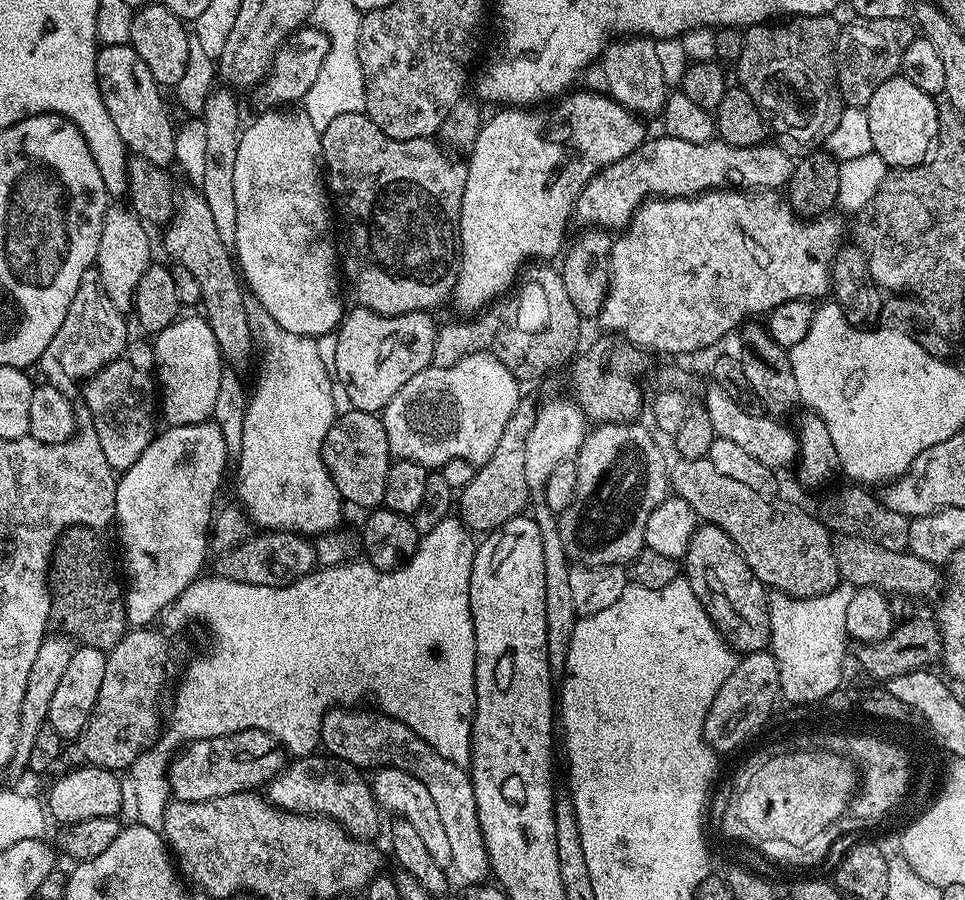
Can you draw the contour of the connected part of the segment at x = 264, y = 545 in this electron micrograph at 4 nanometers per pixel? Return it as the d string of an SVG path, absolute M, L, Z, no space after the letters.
M264 530L259 534L249 535L248 539L243 540L237 548L219 553L215 559L214 572L217 576L230 578L234 582L275 588L303 580L318 568L315 543L309 537L301 536L299 532Z

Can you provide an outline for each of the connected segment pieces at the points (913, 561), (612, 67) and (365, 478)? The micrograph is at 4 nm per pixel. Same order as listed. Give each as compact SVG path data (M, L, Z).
M840 534L835 537L832 553L840 571L841 581L856 588L878 588L885 594L897 592L900 596L928 596L942 584L942 572L937 565L918 558L910 551L895 552L878 546L878 542L855 534Z
M632 34L627 38L613 39L602 53L604 80L608 83L607 95L641 118L659 117L670 95L668 80L664 77L664 64L660 61L660 52L656 49L656 44L655 39Z
M341 411L322 442L322 462L338 486L340 499L363 510L375 510L384 503L386 474L390 453L386 442L384 421L374 412Z

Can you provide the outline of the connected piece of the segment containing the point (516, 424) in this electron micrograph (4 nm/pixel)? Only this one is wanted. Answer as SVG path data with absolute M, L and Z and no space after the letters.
M522 402L516 407L510 422L506 422L506 430L502 430L502 438L498 438L498 446L494 446L494 454L490 454L488 461L476 468L474 478L470 478L467 486L459 489L458 516L463 520L465 528L469 532L473 534L490 533L494 529L500 528L506 521L521 515L529 507L530 493L526 482L524 447L526 437L530 434L532 423L535 420L536 408L533 405Z

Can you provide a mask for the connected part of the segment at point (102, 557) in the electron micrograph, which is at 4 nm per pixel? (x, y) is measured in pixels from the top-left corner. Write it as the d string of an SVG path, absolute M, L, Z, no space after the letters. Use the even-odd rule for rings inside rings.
M68 528L60 537L56 551L52 553L50 565L50 591L52 593L51 623L56 624L63 635L71 638L77 645L86 648L110 650L129 631L130 625L124 609L124 590L118 560L112 557L108 544L101 533L94 528Z

